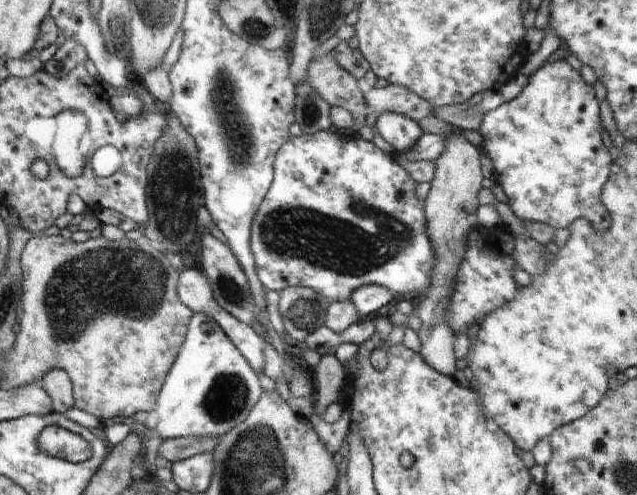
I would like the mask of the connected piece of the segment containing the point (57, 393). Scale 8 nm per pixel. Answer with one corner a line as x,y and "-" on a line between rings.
55,368
49,371
47,375
43,375
39,384
49,394
53,409
58,414
64,414
65,411
74,407
72,381
64,369

